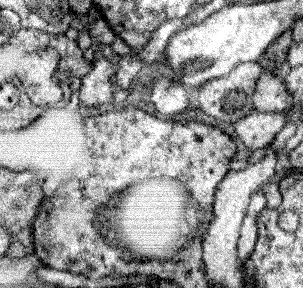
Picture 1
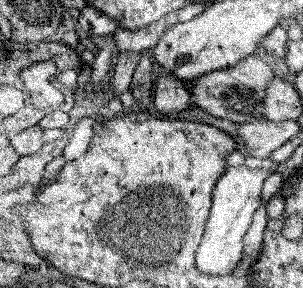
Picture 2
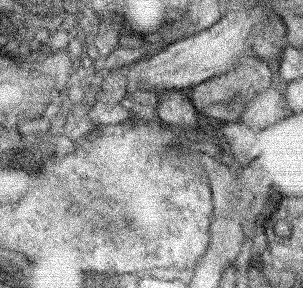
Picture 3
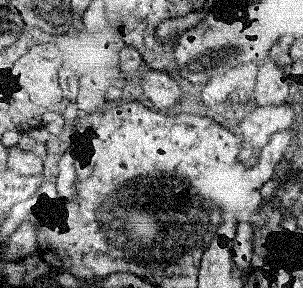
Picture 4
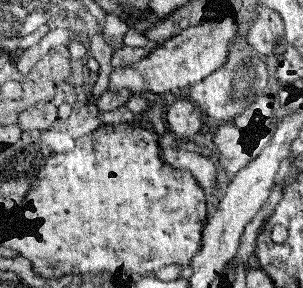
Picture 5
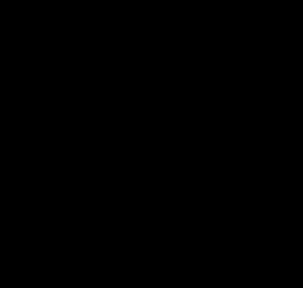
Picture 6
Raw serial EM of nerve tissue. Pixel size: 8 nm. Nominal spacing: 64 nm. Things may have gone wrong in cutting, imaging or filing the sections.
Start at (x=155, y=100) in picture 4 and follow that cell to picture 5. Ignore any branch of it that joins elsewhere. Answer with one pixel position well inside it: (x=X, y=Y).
(x=185, y=120)

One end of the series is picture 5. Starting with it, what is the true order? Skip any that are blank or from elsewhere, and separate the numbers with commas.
5, 3, 2, 1, 4

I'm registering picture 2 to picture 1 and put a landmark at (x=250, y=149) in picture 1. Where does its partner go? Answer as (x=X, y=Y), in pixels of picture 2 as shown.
(x=259, y=151)

